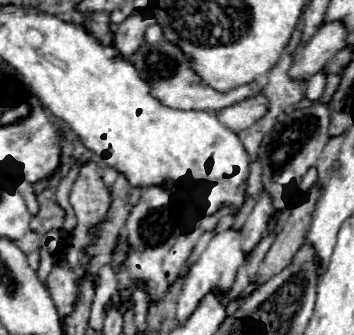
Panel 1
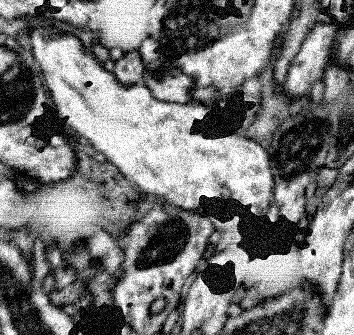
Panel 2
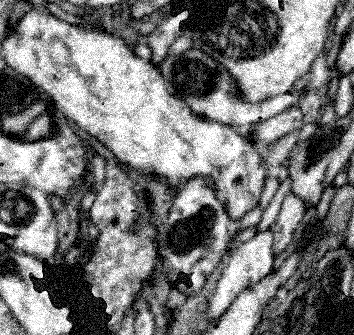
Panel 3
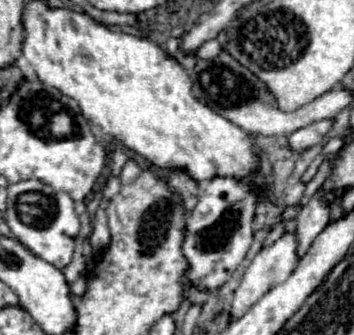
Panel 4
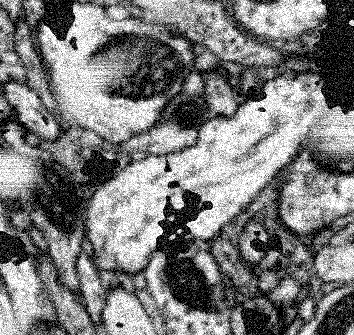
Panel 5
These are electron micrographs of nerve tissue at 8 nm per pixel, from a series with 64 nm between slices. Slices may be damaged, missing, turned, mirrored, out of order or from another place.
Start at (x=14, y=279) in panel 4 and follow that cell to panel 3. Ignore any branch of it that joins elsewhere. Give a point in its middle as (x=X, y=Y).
(x=26, y=285)

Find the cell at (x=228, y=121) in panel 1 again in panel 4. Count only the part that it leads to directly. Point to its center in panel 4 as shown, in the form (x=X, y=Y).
(x=304, y=138)

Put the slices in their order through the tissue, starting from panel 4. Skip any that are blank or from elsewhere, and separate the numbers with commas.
4, 3, 1, 5, 2

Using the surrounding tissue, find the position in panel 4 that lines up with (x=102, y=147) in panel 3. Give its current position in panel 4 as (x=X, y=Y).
(x=123, y=152)

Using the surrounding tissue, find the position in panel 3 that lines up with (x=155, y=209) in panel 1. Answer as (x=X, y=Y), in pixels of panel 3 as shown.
(x=181, y=223)

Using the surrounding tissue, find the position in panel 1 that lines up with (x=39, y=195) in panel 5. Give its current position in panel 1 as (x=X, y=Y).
(x=301, y=147)

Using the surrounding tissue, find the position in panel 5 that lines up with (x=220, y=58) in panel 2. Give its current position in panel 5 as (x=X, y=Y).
(x=126, y=115)

